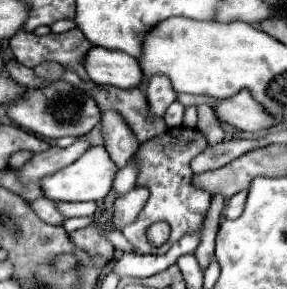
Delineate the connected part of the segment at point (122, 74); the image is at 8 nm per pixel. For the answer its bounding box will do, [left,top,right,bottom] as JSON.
[83,47,143,89]

